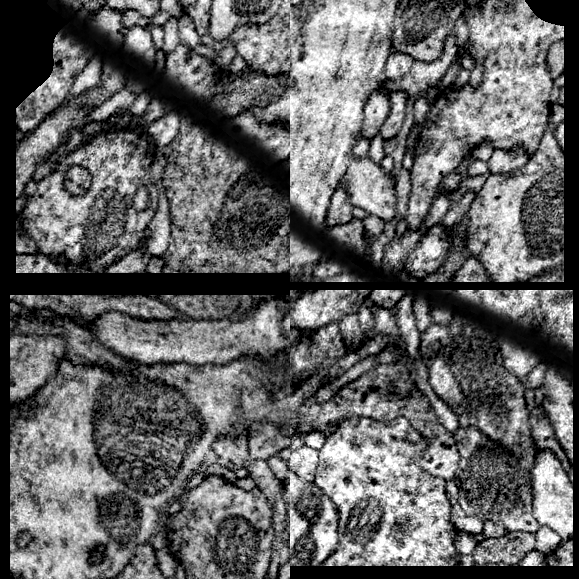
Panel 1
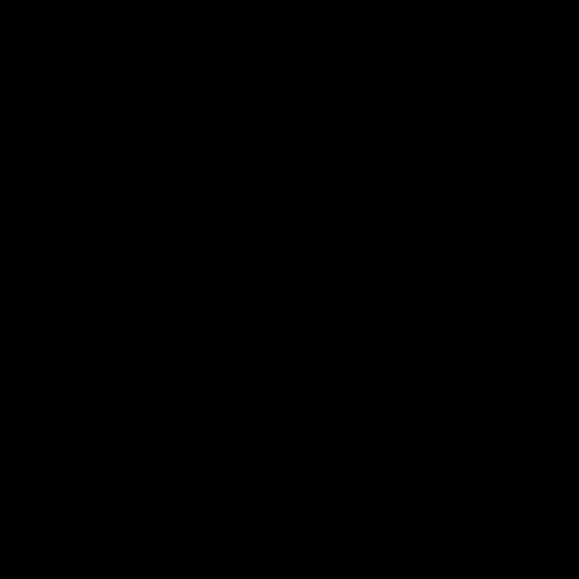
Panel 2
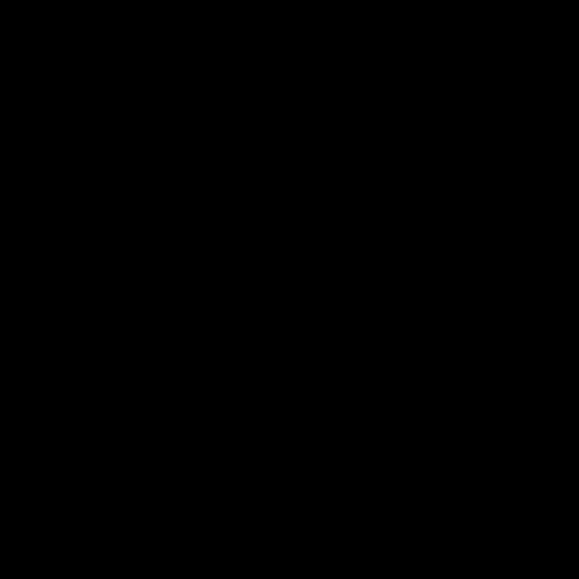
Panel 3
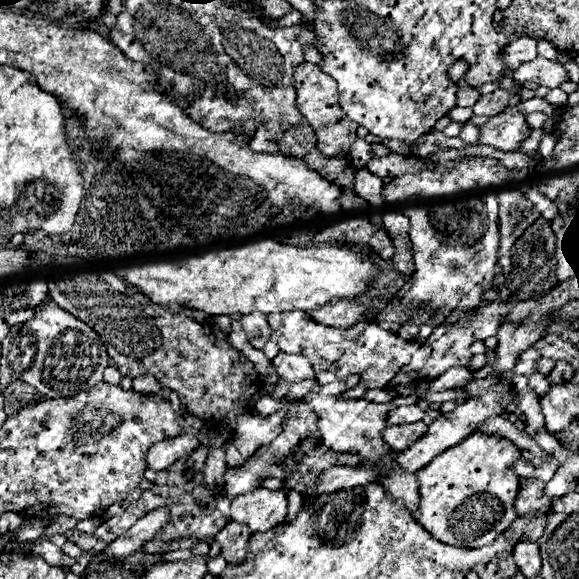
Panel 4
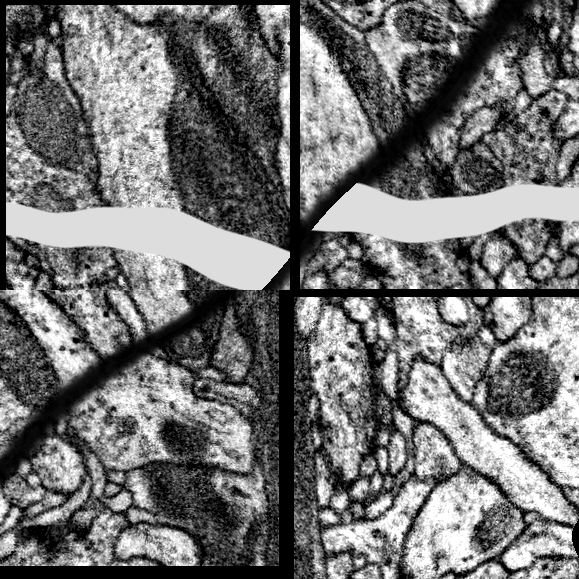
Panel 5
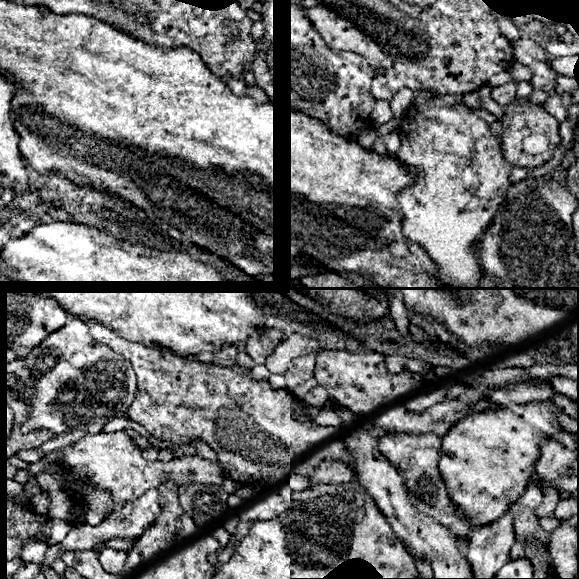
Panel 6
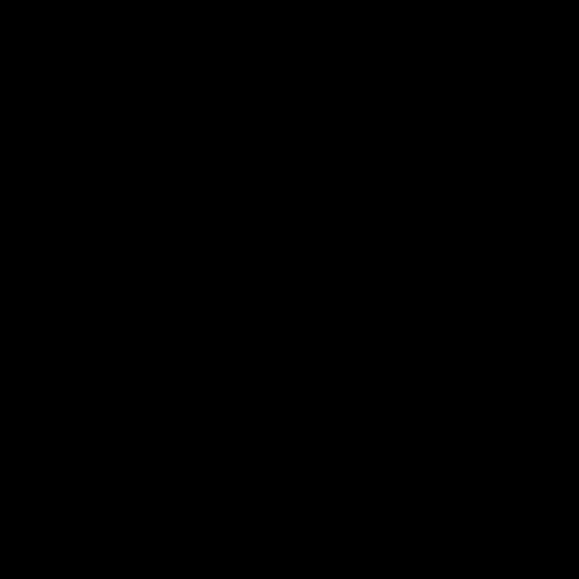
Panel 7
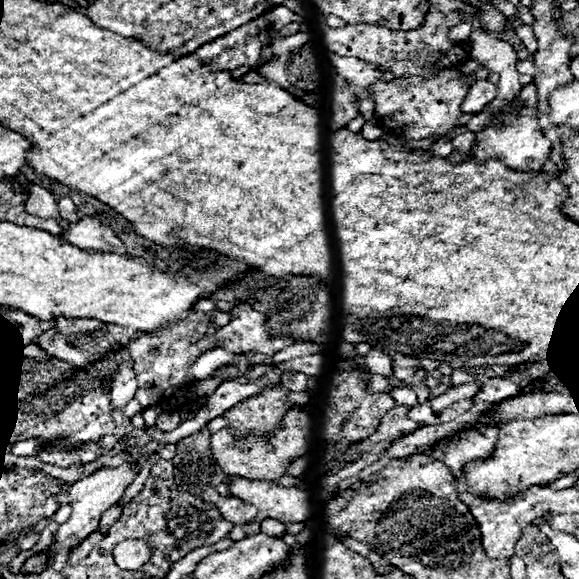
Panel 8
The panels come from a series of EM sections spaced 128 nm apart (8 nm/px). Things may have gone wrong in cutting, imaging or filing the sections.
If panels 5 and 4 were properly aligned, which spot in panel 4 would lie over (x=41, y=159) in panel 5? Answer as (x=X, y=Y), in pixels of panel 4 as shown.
(x=194, y=23)

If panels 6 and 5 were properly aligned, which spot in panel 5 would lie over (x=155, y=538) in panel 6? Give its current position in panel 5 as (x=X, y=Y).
(x=519, y=125)

